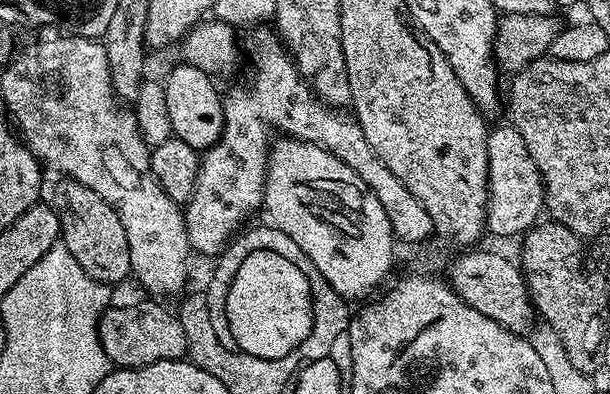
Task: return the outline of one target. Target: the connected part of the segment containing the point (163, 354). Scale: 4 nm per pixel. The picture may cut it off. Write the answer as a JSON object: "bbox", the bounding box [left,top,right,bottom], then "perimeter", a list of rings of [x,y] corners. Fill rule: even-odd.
{"bbox":[100,301,188,368],"perimeter":[[[159,301],[140,302],[137,306],[116,306],[100,315],[100,343],[109,363],[116,368],[149,366],[162,360],[181,360],[188,353],[186,332],[179,317],[159,306]]]}

